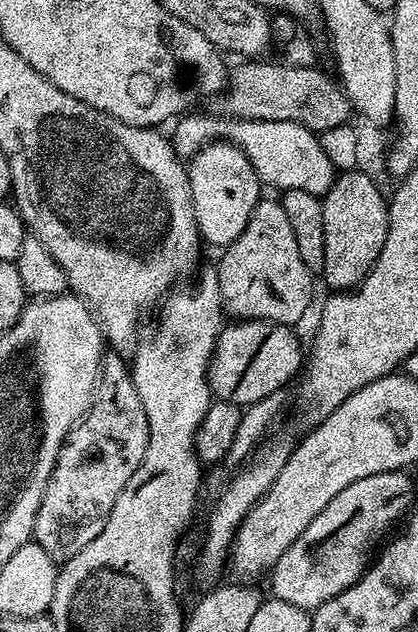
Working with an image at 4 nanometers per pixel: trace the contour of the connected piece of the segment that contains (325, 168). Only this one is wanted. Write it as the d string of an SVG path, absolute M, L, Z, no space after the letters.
M189 112L176 119L177 131L171 134L171 141L178 158L188 160L209 142L221 139L232 142L245 153L247 160L251 160L258 178L266 187L278 186L278 191L281 192L302 190L318 196L324 196L331 188L335 167L322 148L320 137L314 131L290 122L267 120L243 122L230 120L225 116L218 117L216 113L213 113L214 115L197 113L201 112Z

